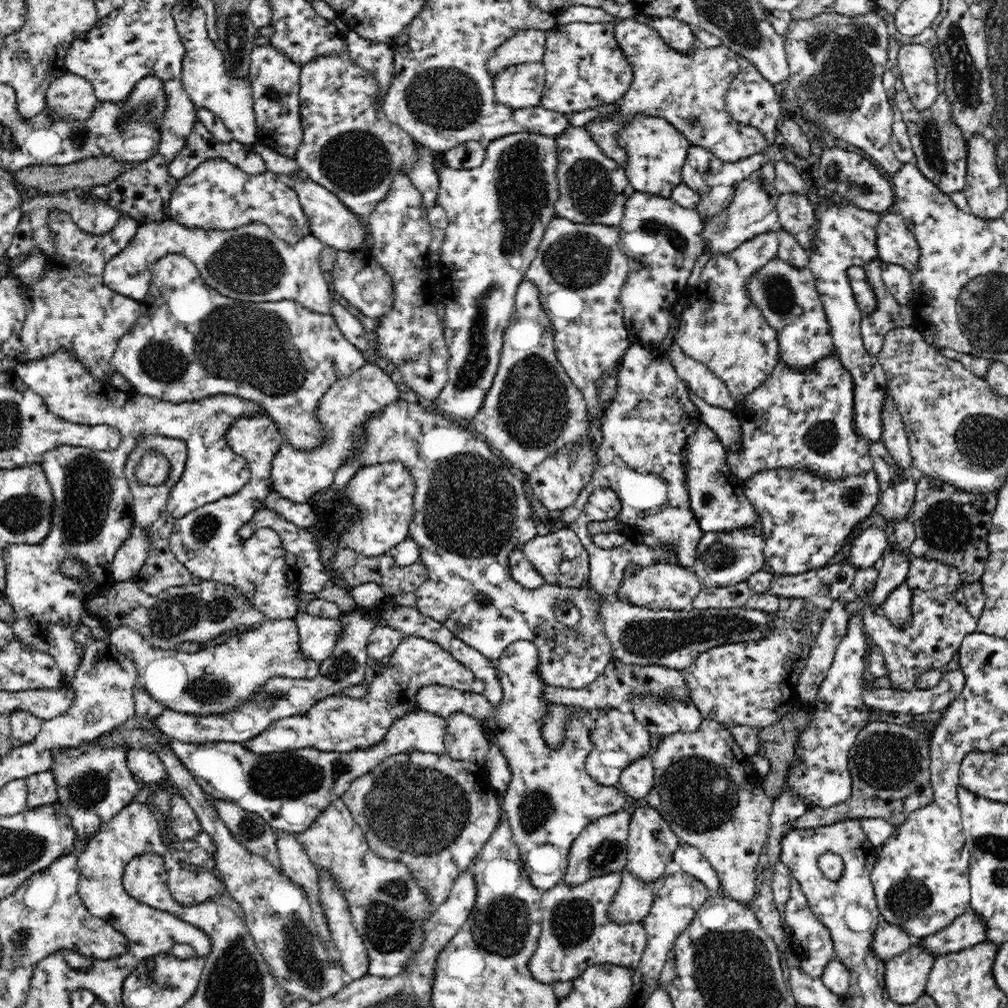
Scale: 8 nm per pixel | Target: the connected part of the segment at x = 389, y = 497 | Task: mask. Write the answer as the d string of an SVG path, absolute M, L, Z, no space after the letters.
M398 462L378 463L364 466L348 484L348 499L360 509L362 518L349 524L342 522L342 538L336 546L349 549L365 558L376 558L388 553L409 536L409 524L412 522L412 504L415 482L408 469Z

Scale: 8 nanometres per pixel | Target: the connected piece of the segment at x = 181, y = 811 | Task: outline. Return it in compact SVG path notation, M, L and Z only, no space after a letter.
M180 794L172 796L169 816L171 817L170 828L178 843L195 839L203 831L190 804Z

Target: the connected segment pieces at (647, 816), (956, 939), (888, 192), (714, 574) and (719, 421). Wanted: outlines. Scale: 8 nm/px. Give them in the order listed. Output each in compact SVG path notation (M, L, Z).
M638 806L632 812L632 820L629 828L629 850L627 867L633 878L640 879L644 884L658 884L658 880L664 878L664 868L674 860L676 848L680 846L680 840L671 829L668 821L652 807Z
M969 907L952 924L934 935L917 940L919 946L938 957L942 953L960 952L987 940L987 920Z
M823 146L816 177L815 181L820 186L840 194L842 198L850 198L864 210L882 214L882 210L888 210L894 202L893 184L878 174L875 163L870 164L868 159L864 159L854 151L843 150L840 147Z
M754 530L704 531L703 538L699 540L695 563L691 568L706 587L732 586L747 581L751 575L766 569L764 546L763 535Z
M688 388L688 395L692 399L692 403L698 407L700 416L704 424L711 426L716 434L719 434L720 441L730 452L736 452L740 446L740 438L742 438L742 429L740 429L739 419L735 417L732 411L725 409L714 408L710 406L704 399L697 394L694 394Z

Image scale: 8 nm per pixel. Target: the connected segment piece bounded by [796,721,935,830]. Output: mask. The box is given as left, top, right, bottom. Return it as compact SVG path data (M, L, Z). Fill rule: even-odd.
M887 721L872 722L860 730L856 742L849 752L848 760L852 781L855 782L852 798L846 803L827 810L824 808L807 809L804 816L800 816L799 820L796 821L800 830L828 826L842 820L862 821L863 819L884 819L896 828L906 821L910 814L921 808L930 807L935 800L931 784L931 757L928 743L907 724L899 725Z

